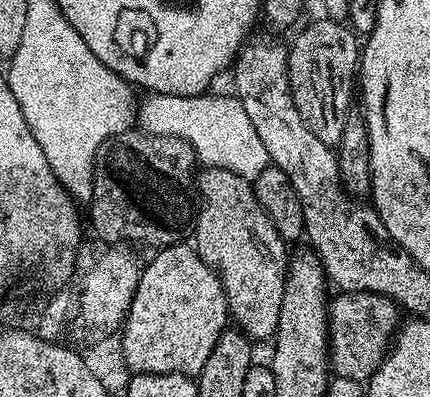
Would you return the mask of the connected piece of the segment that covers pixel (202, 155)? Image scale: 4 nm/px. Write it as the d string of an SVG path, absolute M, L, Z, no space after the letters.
M179 94L146 95L140 101L136 123L140 131L150 132L156 136L183 138L193 147L202 165L211 168L231 170L231 174L239 174L239 178L250 182L259 178L263 170L270 167L267 146L255 134L255 126L251 126L251 118L247 118L247 110L243 110L236 95L229 96L180 96Z

